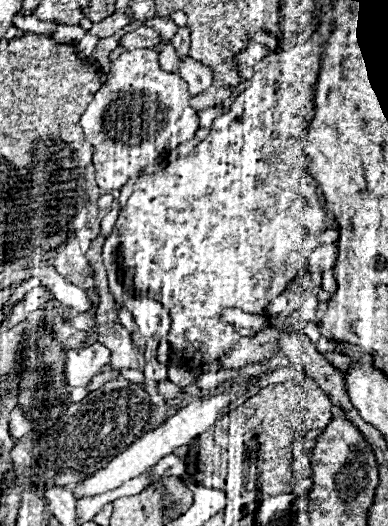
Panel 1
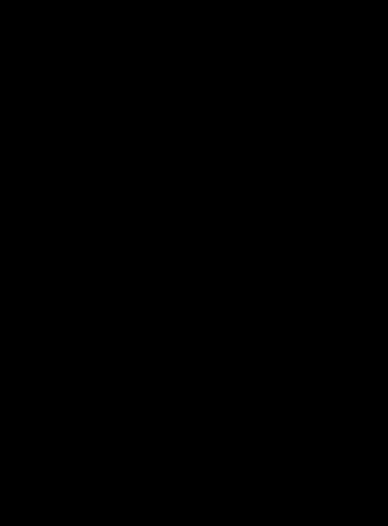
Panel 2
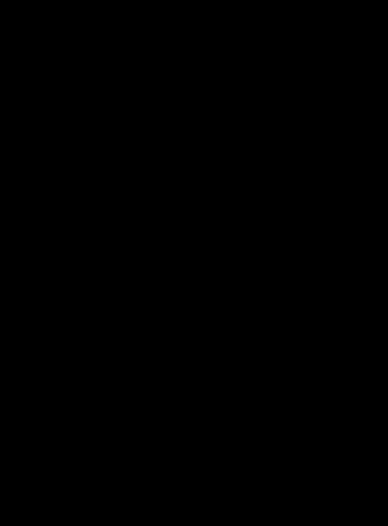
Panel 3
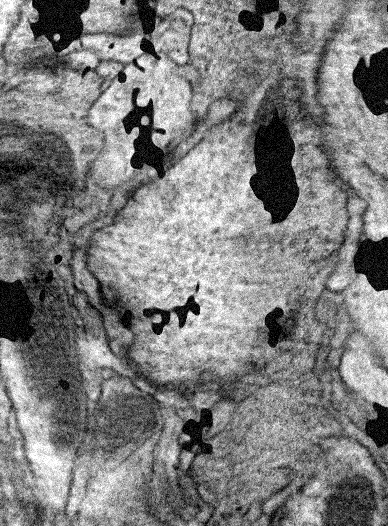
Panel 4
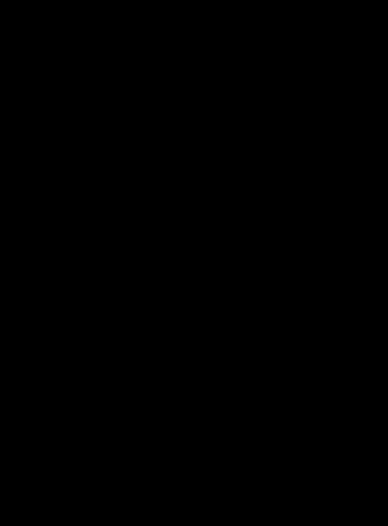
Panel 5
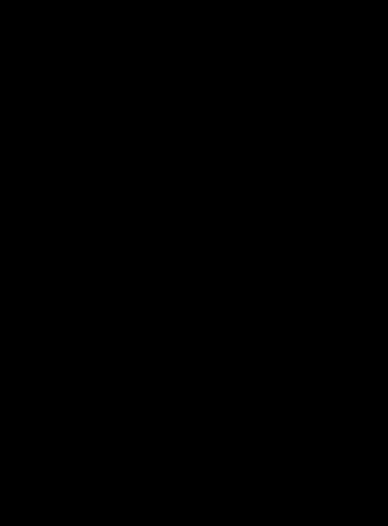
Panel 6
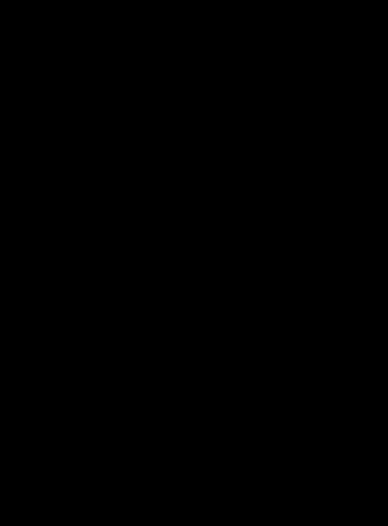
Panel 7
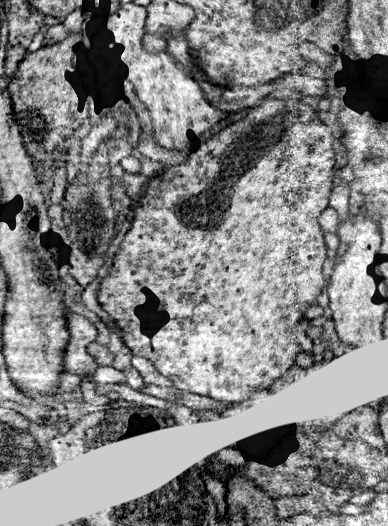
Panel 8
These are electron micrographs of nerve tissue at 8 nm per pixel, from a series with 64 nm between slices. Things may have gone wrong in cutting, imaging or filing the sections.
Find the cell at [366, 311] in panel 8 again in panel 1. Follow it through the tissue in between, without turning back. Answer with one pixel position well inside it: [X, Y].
[379, 402]

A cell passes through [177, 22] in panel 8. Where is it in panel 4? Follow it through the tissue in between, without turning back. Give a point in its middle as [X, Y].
[178, 47]

